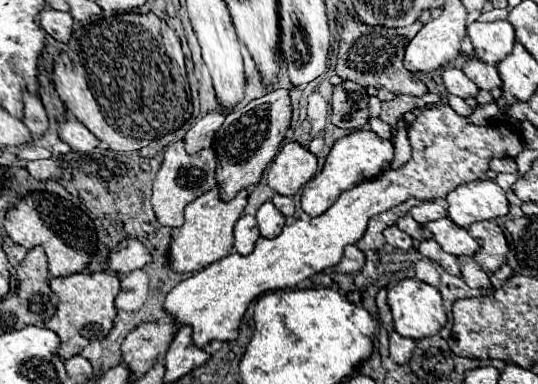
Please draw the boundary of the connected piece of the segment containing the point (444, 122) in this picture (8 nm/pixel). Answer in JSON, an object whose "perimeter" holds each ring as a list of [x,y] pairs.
{"perimeter":[[[430,105],[418,111],[414,123],[408,127],[408,139],[412,145],[412,157],[408,163],[404,163],[400,169],[386,169],[374,179],[364,179],[362,183],[354,185],[352,189],[344,191],[338,201],[320,217],[314,219],[294,219],[288,221],[282,229],[282,233],[274,239],[260,237],[256,241],[256,247],[250,255],[238,255],[232,253],[202,271],[194,273],[192,277],[180,281],[164,301],[164,309],[174,315],[174,319],[180,325],[192,325],[194,333],[192,339],[198,347],[204,347],[206,343],[218,339],[218,341],[232,341],[238,337],[238,327],[242,321],[244,311],[248,309],[250,301],[260,297],[262,293],[276,291],[276,289],[294,289],[302,279],[308,279],[328,267],[334,267],[340,263],[344,255],[346,245],[354,245],[360,241],[360,237],[366,233],[370,217],[388,211],[390,207],[396,207],[408,199],[420,199],[420,201],[436,201],[436,199],[446,199],[446,195],[456,189],[462,183],[482,179],[484,173],[490,169],[488,161],[494,157],[516,157],[522,149],[522,135],[506,125],[506,123],[494,123],[494,125],[474,125],[470,123],[468,117],[460,117],[454,113],[452,107],[448,105]]]}

